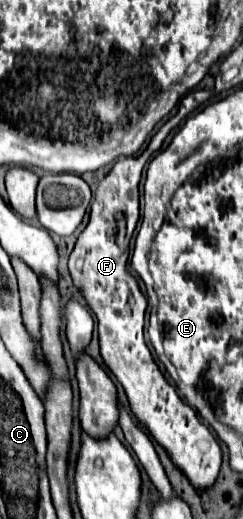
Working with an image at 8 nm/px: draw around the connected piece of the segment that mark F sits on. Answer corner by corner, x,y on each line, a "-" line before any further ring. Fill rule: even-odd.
191,93
184,96
177,108
177,114
161,126
161,130
151,138
145,152
133,158
119,158
111,168
111,172
99,182
99,188
91,202
89,224
77,238
75,248
69,256
69,274
77,290
83,292
87,306
97,318
103,362
125,388
133,416
139,420
141,426
145,426
145,430
157,440
157,444
161,444
167,450
175,468
179,468
183,476
191,484
195,484
195,488
209,490
217,482
221,470
223,460
221,446
211,434
211,430
203,426
203,422
199,422
197,412
177,396
175,388
165,380
159,366
155,364
143,340
147,298
139,290
137,278
127,270
129,240
139,220
141,172
151,154
155,154
161,148
167,134
173,128
177,128
199,105

